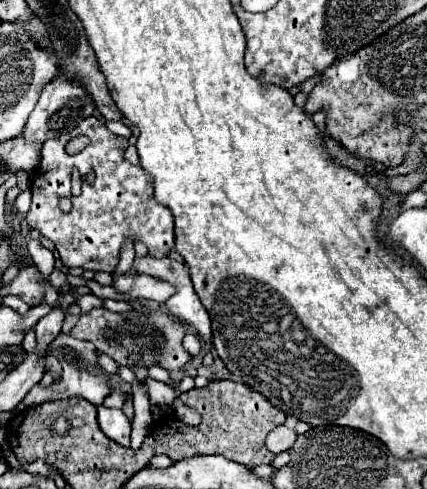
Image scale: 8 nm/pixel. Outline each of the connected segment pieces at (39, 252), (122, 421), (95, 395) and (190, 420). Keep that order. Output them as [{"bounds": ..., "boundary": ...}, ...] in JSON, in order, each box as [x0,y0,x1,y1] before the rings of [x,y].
[{"bounds":[27,238,55,276],"boundary":[[[33,238],[27,240],[27,250],[29,250],[29,256],[33,258],[35,266],[41,270],[41,274],[49,276],[53,272],[53,264],[55,264],[53,252],[47,250],[39,240],[33,240]]]},{"bounds":[97,408,131,446],"boundary":[[[97,408],[97,420],[99,428],[107,438],[121,446],[129,446],[129,434],[131,434],[131,422],[119,408]]]},{"bounds":[47,334,111,404],"boundary":[[[57,334],[57,338],[49,344],[47,348],[47,356],[55,356],[57,360],[61,360],[63,364],[63,392],[53,392],[51,400],[59,400],[59,398],[67,398],[67,396],[81,396],[85,400],[89,400],[91,404],[101,404],[103,398],[109,394],[109,386],[111,380],[107,376],[107,372],[97,364],[95,358],[95,346],[91,342],[85,340],[77,340],[71,338],[71,334]]]},{"bounds":[172,397,201,426],"boundary":[[[179,397],[173,401],[172,407],[178,419],[190,426],[197,426],[201,422],[201,416],[195,410],[185,406]]]}]

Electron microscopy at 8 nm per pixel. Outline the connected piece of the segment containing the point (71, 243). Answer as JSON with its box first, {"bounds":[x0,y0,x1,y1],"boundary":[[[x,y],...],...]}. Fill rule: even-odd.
{"bounds":[27,116,175,274],"boundary":[[[93,116],[85,118],[69,134],[61,134],[61,138],[45,142],[41,148],[41,162],[31,178],[33,202],[31,210],[27,212],[27,222],[55,244],[59,258],[67,268],[79,266],[83,270],[103,270],[113,274],[127,238],[133,242],[143,242],[153,258],[167,256],[175,246],[171,212],[163,204],[155,202],[149,174],[145,174],[141,166],[125,160],[125,148],[127,138],[109,132],[107,126]],[[79,134],[87,136],[91,142],[79,154],[69,156],[65,146]],[[73,168],[77,168],[81,176],[85,176],[89,170],[95,172],[95,184],[83,182],[83,192],[77,198],[71,194]],[[61,196],[67,196],[73,202],[69,214],[59,210]]]}

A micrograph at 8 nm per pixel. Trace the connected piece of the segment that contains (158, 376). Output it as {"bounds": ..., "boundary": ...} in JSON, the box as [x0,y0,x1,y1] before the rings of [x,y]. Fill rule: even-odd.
{"bounds":[148,364,172,385],"boundary":[[[155,364],[148,369],[148,377],[157,381],[161,381],[168,385],[172,382],[169,372],[161,367],[159,364]]]}

